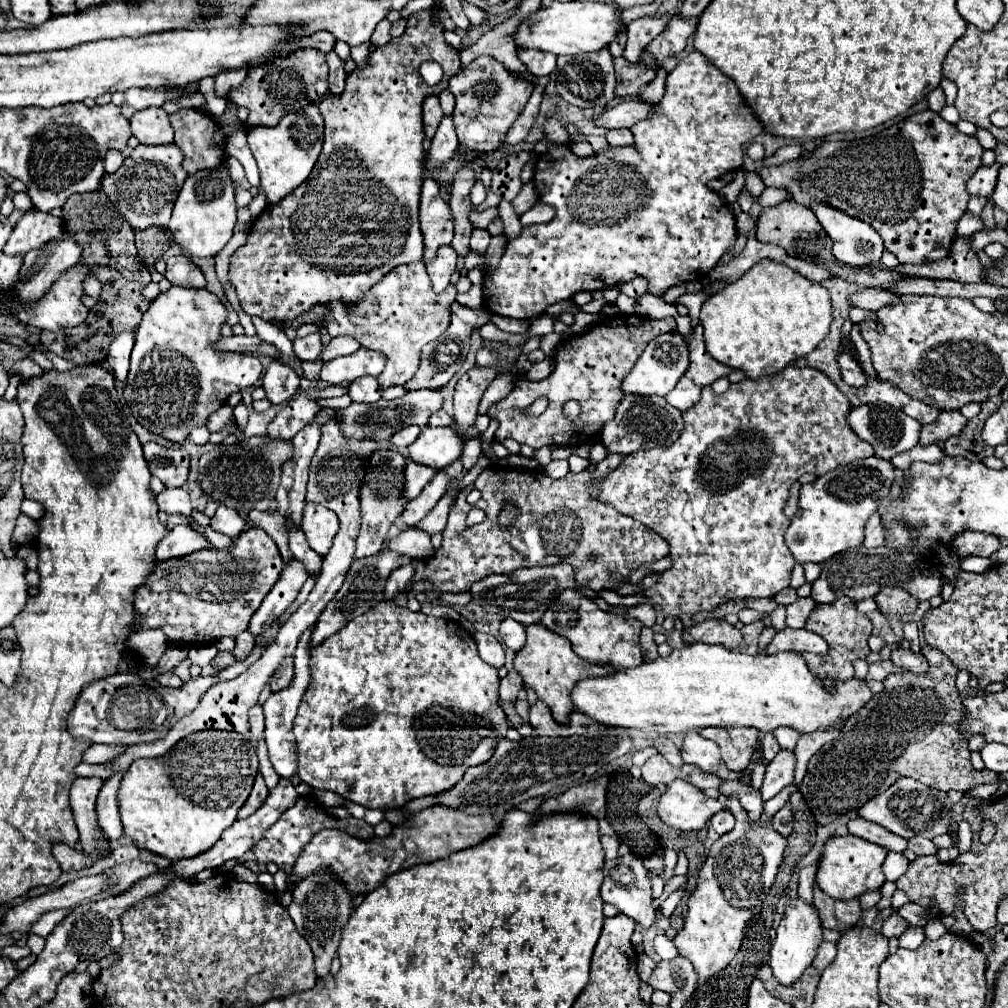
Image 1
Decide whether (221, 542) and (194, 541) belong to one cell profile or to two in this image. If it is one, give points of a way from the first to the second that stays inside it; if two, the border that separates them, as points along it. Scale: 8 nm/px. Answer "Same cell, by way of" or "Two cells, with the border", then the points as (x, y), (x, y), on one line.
Two cells, with the border (202, 535), (206, 536), (206, 539), (208, 539), (208, 541), (211, 543), (211, 546)

